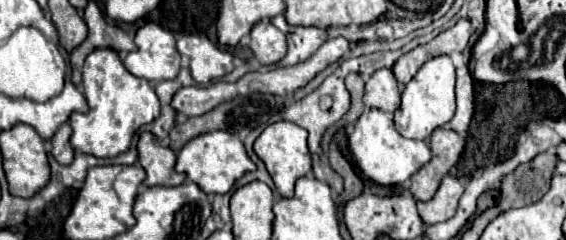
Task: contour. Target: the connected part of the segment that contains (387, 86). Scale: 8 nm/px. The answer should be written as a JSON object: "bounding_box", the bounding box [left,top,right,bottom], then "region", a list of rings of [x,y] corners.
{"bounding_box":[363,68,401,112],"region":[[[389,68],[377,70],[365,84],[363,102],[367,108],[379,108],[385,112],[395,112],[401,102],[399,84]]]}

